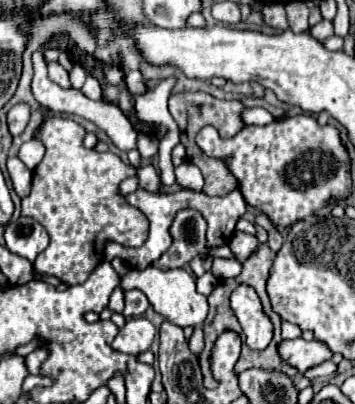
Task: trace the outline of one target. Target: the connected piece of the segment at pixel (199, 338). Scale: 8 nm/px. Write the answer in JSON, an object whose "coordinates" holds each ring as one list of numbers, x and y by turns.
{"coordinates":[[194,328,194,334,192,334,188,346,190,346,190,350,192,350,196,356,200,356,200,352,202,352,202,348,204,348,204,332,202,332,202,328]]}

